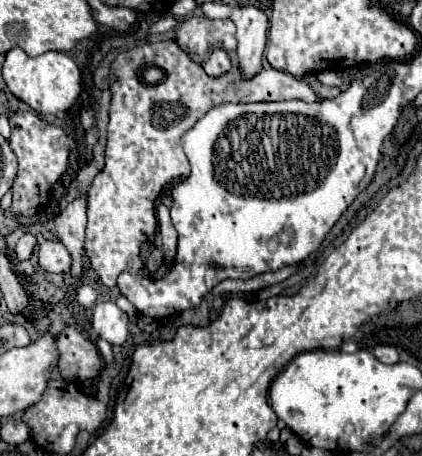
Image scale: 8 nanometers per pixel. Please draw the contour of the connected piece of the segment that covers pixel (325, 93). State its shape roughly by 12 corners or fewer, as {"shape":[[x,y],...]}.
{"shape":[[307,77],[307,83],[317,91],[317,97],[331,99],[341,91],[327,87],[317,81],[317,77]]}

